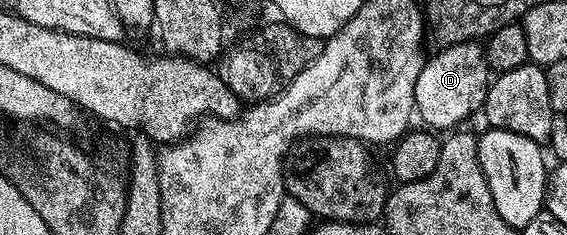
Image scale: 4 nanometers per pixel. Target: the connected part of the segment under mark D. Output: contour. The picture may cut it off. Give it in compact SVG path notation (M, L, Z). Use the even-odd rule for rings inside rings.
M472 39L467 42L446 44L440 48L434 56L426 58L423 69L419 73L419 81L415 81L415 111L416 114L427 122L430 128L437 127L454 128L461 119L471 114L472 111L480 112L485 106L485 95L489 91L491 82L491 68L485 54L485 46L482 42Z

